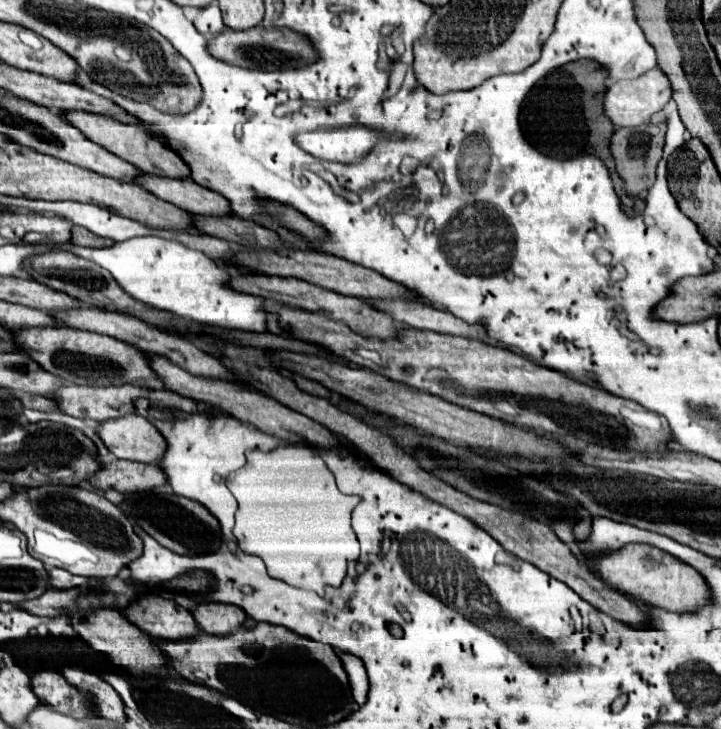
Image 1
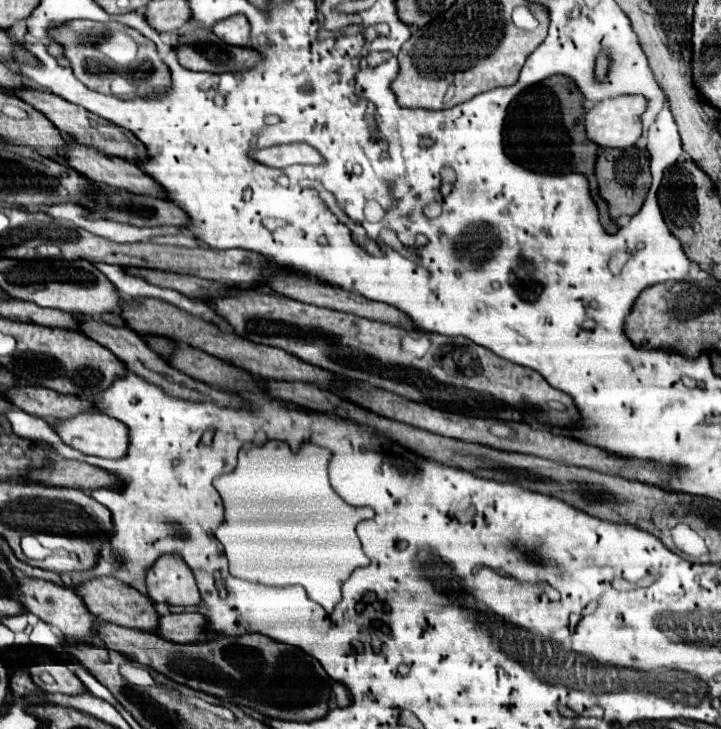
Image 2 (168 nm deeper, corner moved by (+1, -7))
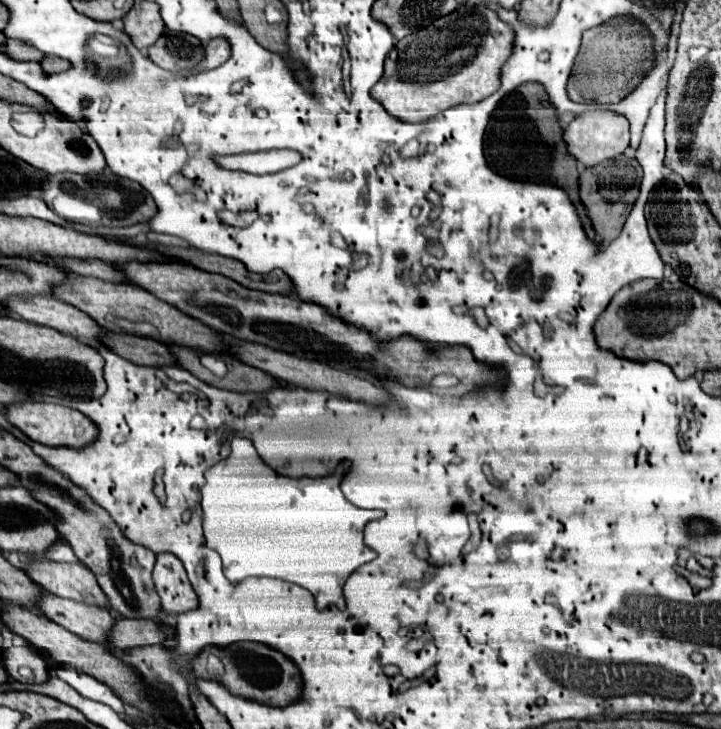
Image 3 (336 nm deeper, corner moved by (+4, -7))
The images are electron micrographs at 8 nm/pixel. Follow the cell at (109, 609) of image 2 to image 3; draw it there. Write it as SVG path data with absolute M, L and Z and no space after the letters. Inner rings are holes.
M40 559L28 565L26 573L44 587L52 595L60 595L72 601L84 601L96 607L110 607L108 597L100 589L92 571L84 565L70 565L70 563L54 563L48 559Z

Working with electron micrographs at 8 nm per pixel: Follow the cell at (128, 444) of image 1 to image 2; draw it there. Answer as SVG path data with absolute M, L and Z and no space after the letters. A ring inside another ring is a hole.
M79 413L67 419L55 419L53 429L69 447L103 459L121 459L127 455L127 427L101 413Z

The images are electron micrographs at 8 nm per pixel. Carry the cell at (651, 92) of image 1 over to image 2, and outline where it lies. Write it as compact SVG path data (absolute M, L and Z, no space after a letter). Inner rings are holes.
M639 95L603 99L585 113L587 139L605 149L625 149L641 137L641 113L645 101Z

